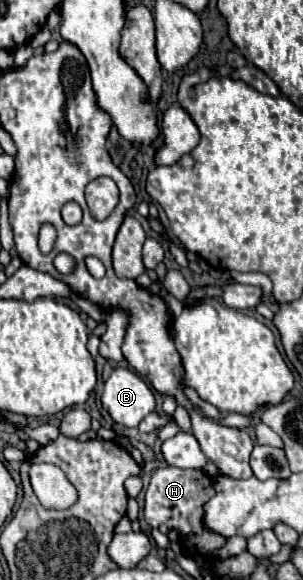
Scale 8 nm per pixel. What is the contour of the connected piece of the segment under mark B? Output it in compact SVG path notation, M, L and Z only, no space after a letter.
M115 368L111 372L101 402L117 424L129 428L135 428L157 404L147 382L129 368Z

